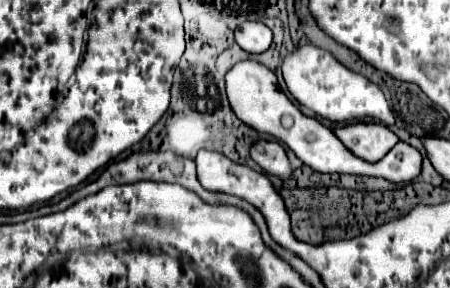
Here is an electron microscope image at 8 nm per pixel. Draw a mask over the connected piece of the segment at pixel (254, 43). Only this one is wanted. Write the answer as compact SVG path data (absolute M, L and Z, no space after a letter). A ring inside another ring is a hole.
M243 22L235 30L235 42L249 54L261 54L271 46L271 30L263 22Z

